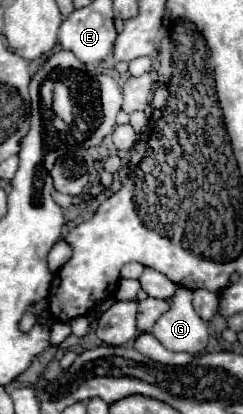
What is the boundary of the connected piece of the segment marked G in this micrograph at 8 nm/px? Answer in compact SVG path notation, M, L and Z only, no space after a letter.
M178 287L170 309L156 321L152 335L170 351L202 355L208 345L208 327L192 307L192 291Z

